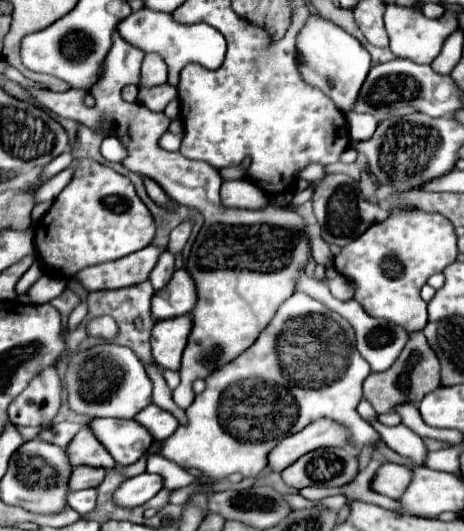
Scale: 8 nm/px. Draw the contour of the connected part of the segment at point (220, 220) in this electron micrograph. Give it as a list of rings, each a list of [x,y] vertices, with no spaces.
[[[115,30],[113,46],[105,58],[105,74],[89,90],[97,102],[93,108],[83,104],[85,92],[75,88],[67,92],[31,90],[31,94],[51,112],[85,124],[95,132],[99,132],[101,120],[113,120],[117,128],[111,130],[111,136],[117,136],[129,150],[123,164],[131,172],[157,180],[177,204],[189,206],[205,218],[185,264],[185,270],[195,278],[199,296],[193,310],[193,330],[181,360],[181,384],[173,390],[173,402],[185,410],[195,398],[191,384],[199,378],[205,380],[211,372],[245,352],[273,320],[277,308],[295,292],[295,282],[311,256],[311,246],[305,220],[295,210],[271,204],[261,210],[225,208],[219,202],[221,176],[211,164],[189,160],[181,152],[169,152],[159,146],[159,138],[167,132],[171,120],[163,112],[151,112],[137,102],[129,104],[121,98],[123,86],[139,82],[143,56],[139,48],[121,40],[121,34]]]

